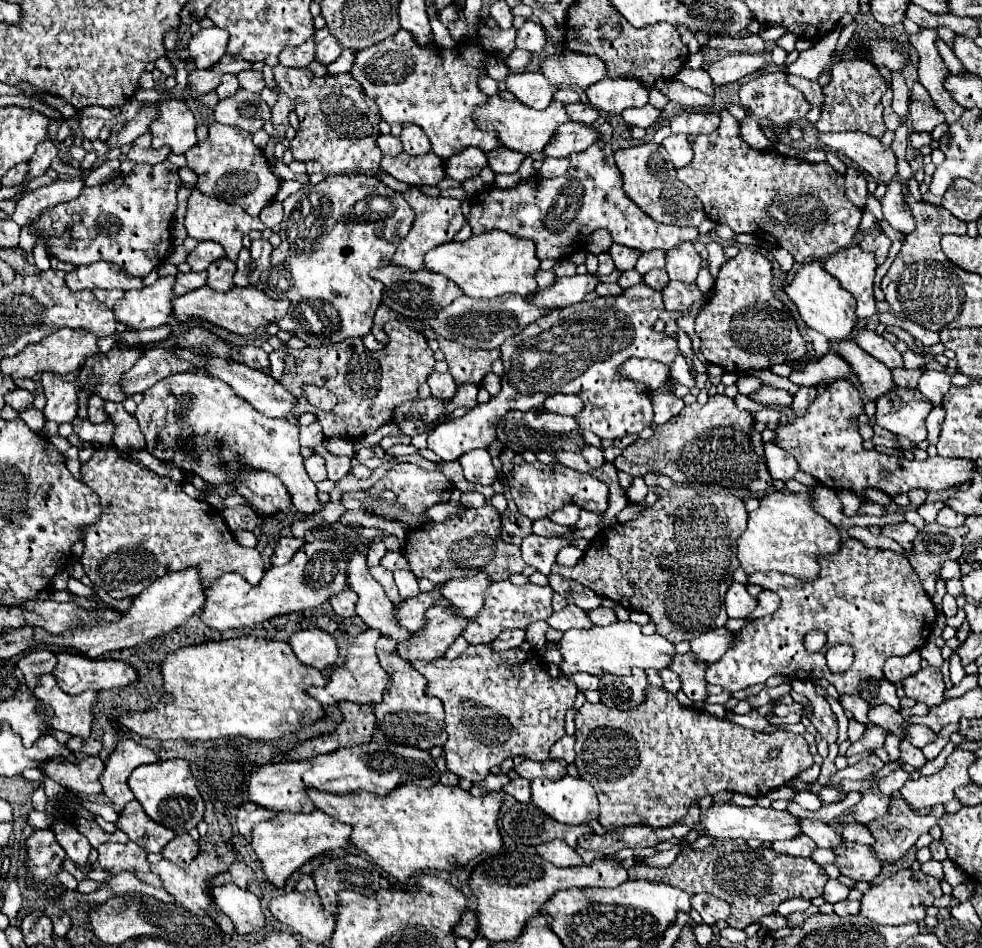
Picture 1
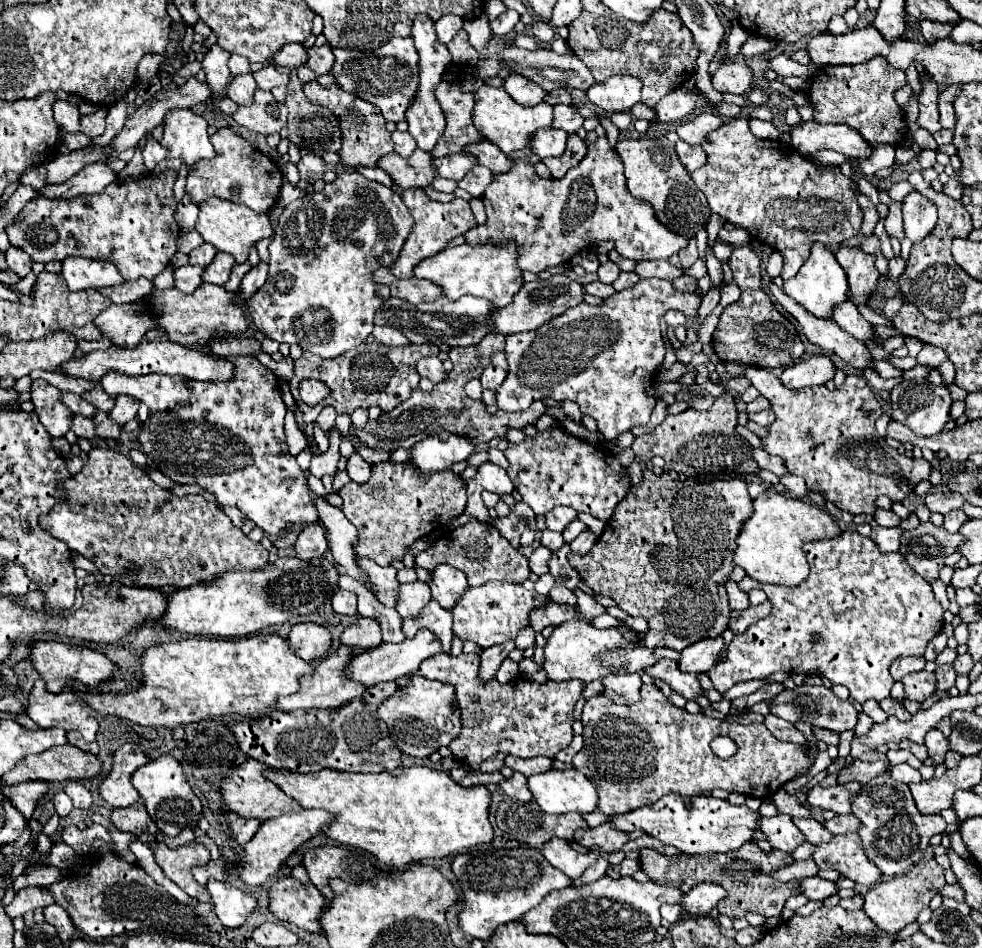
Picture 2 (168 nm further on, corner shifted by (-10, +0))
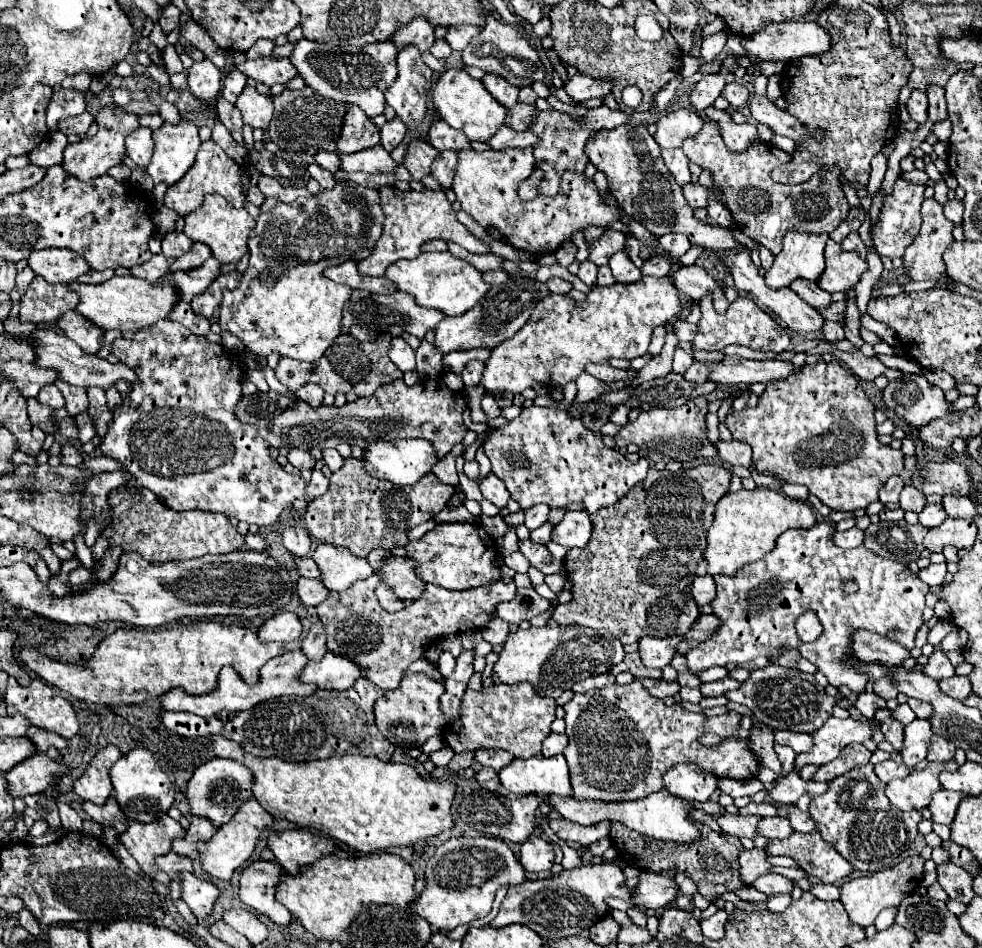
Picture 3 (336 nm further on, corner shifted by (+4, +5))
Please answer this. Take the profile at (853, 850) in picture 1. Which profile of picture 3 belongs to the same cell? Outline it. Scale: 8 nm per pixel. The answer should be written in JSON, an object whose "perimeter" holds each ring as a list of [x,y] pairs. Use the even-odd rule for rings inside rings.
{"perimeter":[[[794,831],[786,839],[770,839],[766,853],[792,857],[808,875],[818,877],[822,883],[838,883],[852,873],[852,865],[816,831]]]}

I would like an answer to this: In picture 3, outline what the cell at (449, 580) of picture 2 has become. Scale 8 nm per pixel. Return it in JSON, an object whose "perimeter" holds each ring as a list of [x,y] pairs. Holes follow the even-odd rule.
{"perimeter":[[[388,557],[374,571],[380,575],[380,583],[388,585],[400,599],[418,599],[424,591],[424,581],[414,573],[416,563],[408,557]]]}

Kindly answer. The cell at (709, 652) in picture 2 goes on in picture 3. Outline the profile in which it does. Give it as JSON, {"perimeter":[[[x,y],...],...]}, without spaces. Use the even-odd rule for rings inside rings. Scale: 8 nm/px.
{"perimeter":[[[644,637],[638,641],[638,653],[644,663],[644,667],[656,667],[662,669],[670,663],[674,655],[674,647],[680,643],[680,637],[668,637],[668,639],[652,639]]]}

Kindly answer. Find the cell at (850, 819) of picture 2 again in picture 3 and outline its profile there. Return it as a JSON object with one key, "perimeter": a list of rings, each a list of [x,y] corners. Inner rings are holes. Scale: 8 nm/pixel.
{"perimeter":[[[788,805],[788,811],[786,811],[786,817],[792,825],[794,831],[802,831],[802,833],[810,833],[814,829],[814,821],[808,813],[800,811],[796,805]]]}

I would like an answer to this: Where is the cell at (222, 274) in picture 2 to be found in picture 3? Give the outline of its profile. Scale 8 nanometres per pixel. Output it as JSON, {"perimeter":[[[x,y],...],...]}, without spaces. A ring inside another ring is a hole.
{"perimeter":[[[194,243],[192,249],[188,253],[184,253],[182,257],[174,259],[172,261],[172,267],[170,271],[186,271],[186,269],[192,269],[192,267],[198,267],[202,265],[206,259],[210,259],[210,251],[208,247],[204,247],[204,243]]]}

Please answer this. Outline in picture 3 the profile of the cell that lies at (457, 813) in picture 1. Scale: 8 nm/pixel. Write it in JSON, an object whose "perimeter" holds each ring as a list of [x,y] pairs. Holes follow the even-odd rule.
{"perimeter":[[[212,735],[210,741],[216,757],[236,759],[252,771],[252,793],[270,815],[326,833],[360,853],[412,845],[418,839],[428,839],[430,835],[452,829],[450,805],[456,785],[422,779],[410,765],[384,763],[376,757],[362,755],[342,755],[306,763],[260,759],[220,735]]]}

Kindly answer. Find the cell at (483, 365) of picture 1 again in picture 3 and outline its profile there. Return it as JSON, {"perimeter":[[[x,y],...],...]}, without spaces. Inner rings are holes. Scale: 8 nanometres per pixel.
{"perimeter":[[[440,377],[422,379],[414,387],[408,387],[402,379],[378,387],[370,397],[358,397],[356,401],[346,401],[342,407],[320,405],[312,409],[300,399],[290,399],[284,393],[256,391],[254,395],[244,395],[236,403],[236,417],[244,423],[252,423],[260,437],[274,449],[326,449],[340,443],[364,447],[372,441],[392,441],[406,437],[422,437],[436,447],[436,457],[444,459],[450,449],[460,443],[466,435],[466,425],[462,423],[462,413],[466,401],[460,401],[460,393],[448,391]]]}

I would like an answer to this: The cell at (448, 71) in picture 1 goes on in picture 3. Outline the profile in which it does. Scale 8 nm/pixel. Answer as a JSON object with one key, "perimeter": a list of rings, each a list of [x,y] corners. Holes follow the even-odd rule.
{"perimeter":[[[300,39],[294,45],[290,61],[296,67],[298,75],[304,79],[304,83],[320,95],[336,99],[338,103],[358,105],[368,117],[376,117],[384,111],[386,87],[396,79],[396,55],[398,51],[396,47],[392,47],[390,41],[364,47],[336,47]]]}

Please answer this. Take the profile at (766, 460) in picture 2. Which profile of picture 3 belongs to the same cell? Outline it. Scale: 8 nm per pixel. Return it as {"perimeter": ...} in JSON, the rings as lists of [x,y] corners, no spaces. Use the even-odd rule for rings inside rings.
{"perimeter":[[[716,441],[714,443],[716,451],[718,451],[718,459],[736,467],[736,465],[742,465],[742,467],[750,467],[752,463],[752,451],[746,443],[740,443],[740,441]]]}

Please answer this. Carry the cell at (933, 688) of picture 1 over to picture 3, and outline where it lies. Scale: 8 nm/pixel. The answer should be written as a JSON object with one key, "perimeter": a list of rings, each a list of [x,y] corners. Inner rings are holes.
{"perimeter":[[[886,677],[886,679],[878,679],[878,681],[874,683],[874,693],[880,695],[882,699],[896,699],[898,689],[896,689],[896,685],[892,683],[892,679]]]}

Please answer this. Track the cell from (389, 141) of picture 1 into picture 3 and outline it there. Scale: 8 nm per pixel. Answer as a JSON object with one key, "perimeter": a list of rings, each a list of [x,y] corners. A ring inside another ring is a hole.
{"perimeter":[[[394,117],[392,121],[386,121],[386,125],[380,129],[380,135],[382,135],[382,147],[386,151],[394,151],[406,135],[406,125],[398,117]]]}

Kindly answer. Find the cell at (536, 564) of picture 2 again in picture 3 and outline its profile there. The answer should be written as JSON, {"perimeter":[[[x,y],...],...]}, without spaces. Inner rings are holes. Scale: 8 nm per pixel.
{"perimeter":[[[516,551],[516,553],[508,555],[508,557],[504,557],[504,563],[506,563],[510,569],[514,569],[516,573],[526,573],[528,567],[530,567],[528,559],[526,559],[520,551]]]}

